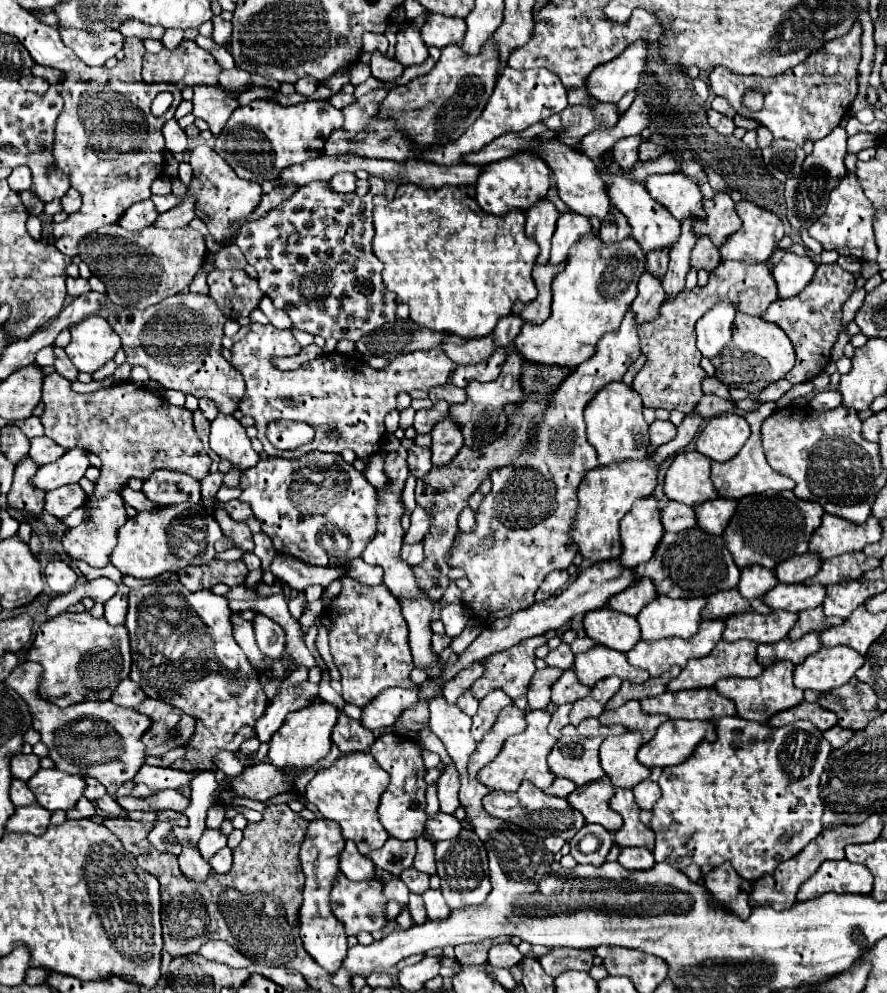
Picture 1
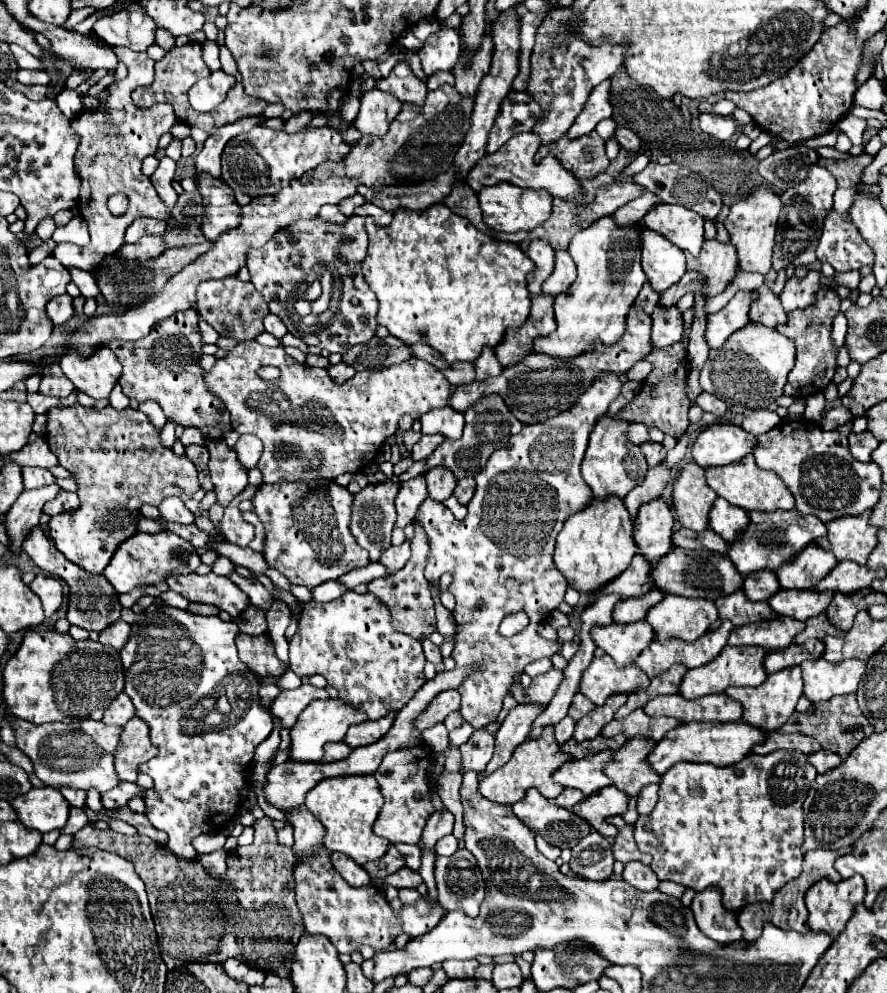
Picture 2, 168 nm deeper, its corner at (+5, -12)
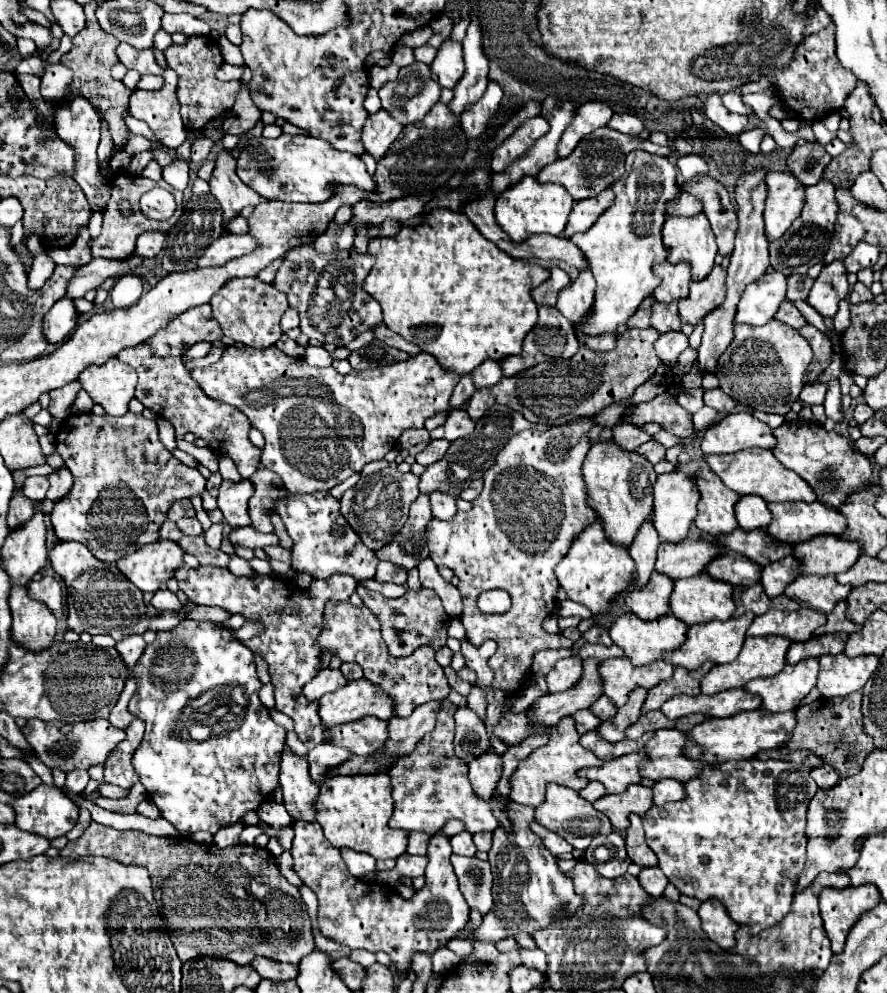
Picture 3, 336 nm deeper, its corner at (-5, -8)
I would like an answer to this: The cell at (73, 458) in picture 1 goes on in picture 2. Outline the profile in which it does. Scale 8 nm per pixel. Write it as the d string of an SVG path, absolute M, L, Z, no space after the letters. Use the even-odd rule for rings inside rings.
M56 483L42 487L42 489L32 489L32 491L22 491L22 495L16 499L12 509L6 515L6 535L10 539L10 551L20 553L22 551L22 541L26 539L26 533L30 529L38 527L40 515L42 515L42 505L58 495L60 487Z

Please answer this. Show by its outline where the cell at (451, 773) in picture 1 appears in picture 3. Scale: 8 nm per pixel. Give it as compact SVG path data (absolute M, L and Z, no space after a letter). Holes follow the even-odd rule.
M294 821L294 871L318 897L318 927L324 937L350 949L368 949L372 953L386 951L396 971L410 969L416 951L434 953L440 941L450 941L464 929L470 909L458 889L454 869L450 865L450 837L442 831L434 833L428 843L426 885L416 895L404 901L398 893L366 879L356 879L348 873L340 851L328 843L318 823Z

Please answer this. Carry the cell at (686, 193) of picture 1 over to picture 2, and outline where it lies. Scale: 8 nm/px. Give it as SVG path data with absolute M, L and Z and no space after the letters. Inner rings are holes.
M662 203L650 209L642 221L648 229L660 233L678 249L698 257L704 243L704 219L692 209Z

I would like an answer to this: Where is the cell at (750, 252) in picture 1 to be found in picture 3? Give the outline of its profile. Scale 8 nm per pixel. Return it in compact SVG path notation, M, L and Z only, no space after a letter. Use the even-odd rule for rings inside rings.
M768 171L764 183L768 189L764 209L764 231L766 239L774 243L788 231L792 221L800 215L804 203L804 185L784 171Z

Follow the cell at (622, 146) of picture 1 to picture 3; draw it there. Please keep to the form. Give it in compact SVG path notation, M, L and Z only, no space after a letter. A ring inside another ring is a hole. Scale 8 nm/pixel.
M616 113L616 115L610 119L608 127L614 127L616 131L626 133L626 135L630 135L630 137L638 137L638 135L642 135L642 131L646 129L646 127L644 127L644 121L640 121L638 117L634 117L634 115L630 115L630 113L624 113L624 115L618 115L618 113Z

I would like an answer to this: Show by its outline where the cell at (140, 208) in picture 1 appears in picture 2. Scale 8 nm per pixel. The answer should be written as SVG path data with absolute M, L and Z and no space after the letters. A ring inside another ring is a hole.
M138 219L126 229L126 243L136 243L142 235L164 235L166 223L158 219Z

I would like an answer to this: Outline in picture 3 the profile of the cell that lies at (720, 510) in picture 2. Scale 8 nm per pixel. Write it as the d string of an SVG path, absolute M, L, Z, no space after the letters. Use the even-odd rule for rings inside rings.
M740 497L736 503L736 521L744 531L764 529L772 521L772 513L762 497Z

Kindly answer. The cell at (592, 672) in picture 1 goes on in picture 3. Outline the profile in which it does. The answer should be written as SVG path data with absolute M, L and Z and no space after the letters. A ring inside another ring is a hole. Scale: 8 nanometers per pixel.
M616 657L616 659L606 659L600 663L600 677L602 677L602 691L608 695L616 707L624 705L628 693L634 687L656 687L664 679L672 677L674 667L668 665L666 661L658 659L650 665L634 667L626 657Z

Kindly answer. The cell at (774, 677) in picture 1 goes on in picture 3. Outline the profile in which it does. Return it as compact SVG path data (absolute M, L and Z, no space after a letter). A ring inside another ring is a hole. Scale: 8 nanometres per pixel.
M804 659L796 665L786 665L776 677L750 681L744 689L762 697L762 711L786 713L794 711L800 701L816 687L818 659Z

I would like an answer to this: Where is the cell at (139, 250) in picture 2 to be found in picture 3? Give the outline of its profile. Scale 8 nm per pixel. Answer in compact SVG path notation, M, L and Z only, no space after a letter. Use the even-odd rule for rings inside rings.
M132 253L130 257L126 259L118 259L118 261L112 261L112 259L92 259L88 265L80 267L80 273L76 273L76 277L72 279L72 285L68 285L68 293L66 297L84 297L86 291L90 289L98 289L102 285L102 281L106 281L108 277L112 279L118 279L122 275L128 275L132 273L132 269L140 267L144 263L144 257Z

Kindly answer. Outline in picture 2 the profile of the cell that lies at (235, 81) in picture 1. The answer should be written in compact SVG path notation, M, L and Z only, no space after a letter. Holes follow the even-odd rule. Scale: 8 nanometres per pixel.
M214 71L210 77L200 79L188 91L190 105L198 111L210 111L226 98L226 91L236 83L236 79L224 71Z

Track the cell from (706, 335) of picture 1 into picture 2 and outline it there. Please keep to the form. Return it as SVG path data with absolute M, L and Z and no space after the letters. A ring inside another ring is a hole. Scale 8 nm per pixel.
M742 289L738 291L730 303L720 309L718 313L708 315L708 327L706 327L706 341L712 349L720 349L724 345L724 341L736 331L746 327L746 323L750 323L750 305L754 303L754 291Z

